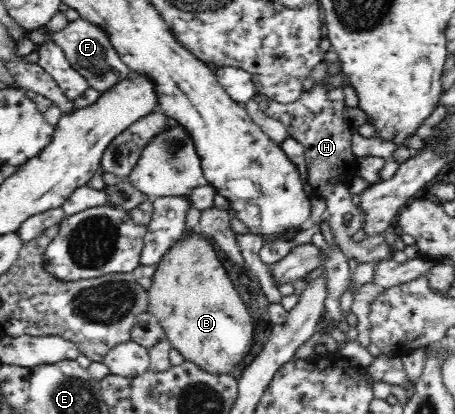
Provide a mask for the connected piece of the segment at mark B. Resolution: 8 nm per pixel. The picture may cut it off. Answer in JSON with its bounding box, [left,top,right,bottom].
[147,234,254,374]

